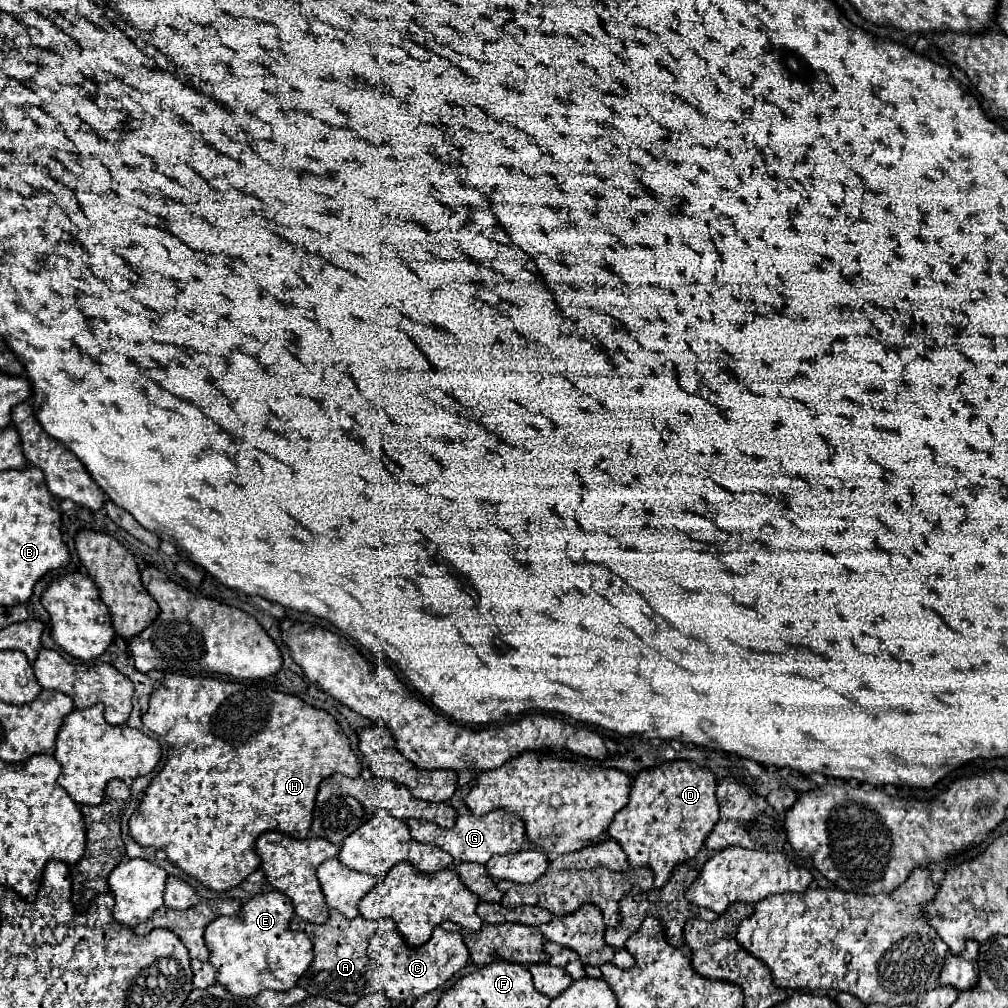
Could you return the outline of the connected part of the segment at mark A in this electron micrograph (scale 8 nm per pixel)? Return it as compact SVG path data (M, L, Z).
M331 910L331 916L325 924L311 924L311 922L291 922L293 930L301 930L313 942L313 962L305 976L301 978L301 988L313 996L325 996L329 1000L341 1002L345 1006L353 1006L359 998L369 996L375 992L375 978L371 974L371 962L367 958L367 942L369 936L379 930L397 930L393 920L367 920L357 916L347 920L337 910Z

